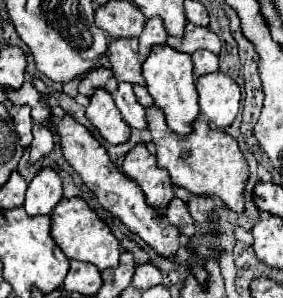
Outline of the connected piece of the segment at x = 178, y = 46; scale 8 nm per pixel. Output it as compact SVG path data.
M187 22L185 34L181 38L169 36L167 44L171 48L175 48L175 50L189 52L189 54L193 54L199 48L205 48L205 50L209 50L213 54L219 54L219 50L221 50L221 42L219 42L217 34L213 34L209 28L199 28L195 24L191 24L191 22Z

